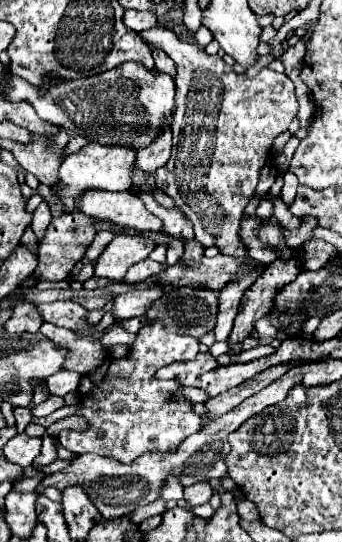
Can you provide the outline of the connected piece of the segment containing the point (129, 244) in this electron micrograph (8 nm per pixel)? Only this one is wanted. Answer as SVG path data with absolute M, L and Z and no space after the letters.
M118 235L98 257L96 261L96 275L98 277L108 277L108 279L122 279L126 271L144 261L152 251L156 243L152 239L142 239L142 237L128 237L128 235Z

